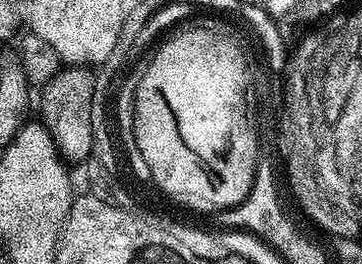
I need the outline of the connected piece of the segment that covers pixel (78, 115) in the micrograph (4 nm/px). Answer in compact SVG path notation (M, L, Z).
M68 65L60 69L59 75L48 86L42 87L43 99L39 102L38 117L51 137L64 163L80 164L92 157L93 134L88 123L88 106L92 104L92 95L96 88L91 84L93 76L86 68Z

